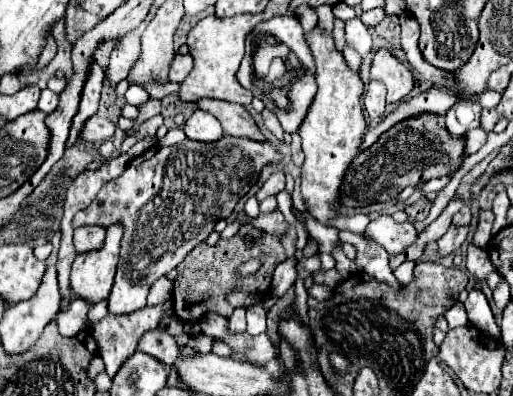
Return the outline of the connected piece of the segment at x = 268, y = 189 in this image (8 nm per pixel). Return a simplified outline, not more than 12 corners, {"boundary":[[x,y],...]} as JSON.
{"boundary":[[272,172],[256,192],[258,200],[284,190],[284,174]]}

